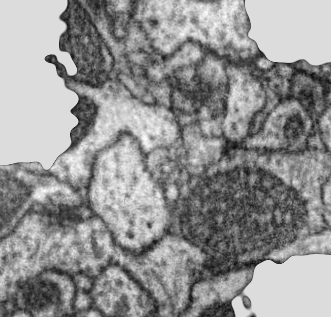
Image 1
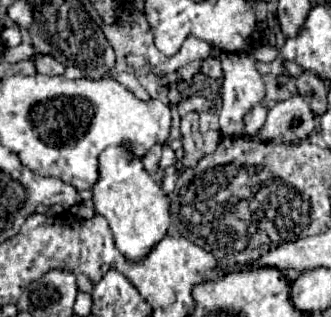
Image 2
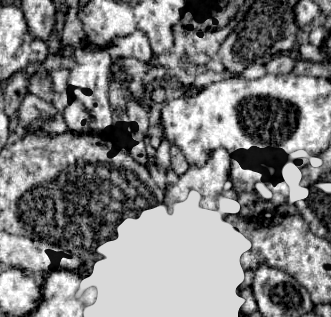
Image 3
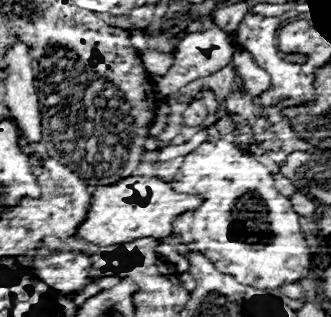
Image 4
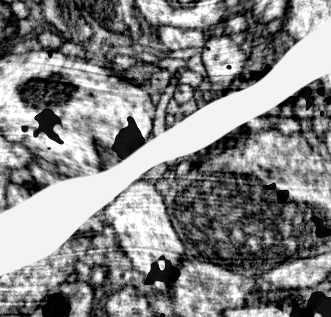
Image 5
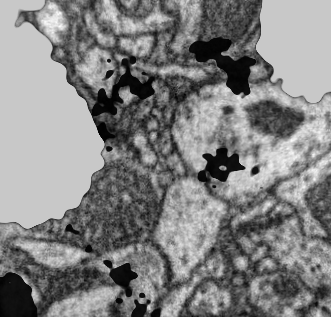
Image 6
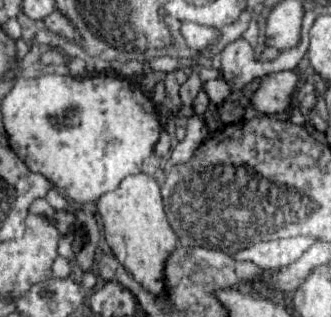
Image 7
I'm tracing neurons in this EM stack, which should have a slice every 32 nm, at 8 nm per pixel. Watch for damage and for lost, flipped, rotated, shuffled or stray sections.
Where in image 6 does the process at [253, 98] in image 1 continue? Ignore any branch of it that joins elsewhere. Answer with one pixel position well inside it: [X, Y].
[98, 75]

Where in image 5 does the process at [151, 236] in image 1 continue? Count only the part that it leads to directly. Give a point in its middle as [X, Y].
[139, 215]

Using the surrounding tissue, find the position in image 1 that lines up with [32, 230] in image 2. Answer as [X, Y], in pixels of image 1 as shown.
[28, 229]

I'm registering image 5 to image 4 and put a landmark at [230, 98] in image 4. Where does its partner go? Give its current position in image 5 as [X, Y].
[177, 67]

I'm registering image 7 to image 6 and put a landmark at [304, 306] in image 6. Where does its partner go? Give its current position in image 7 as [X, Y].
[28, 313]

